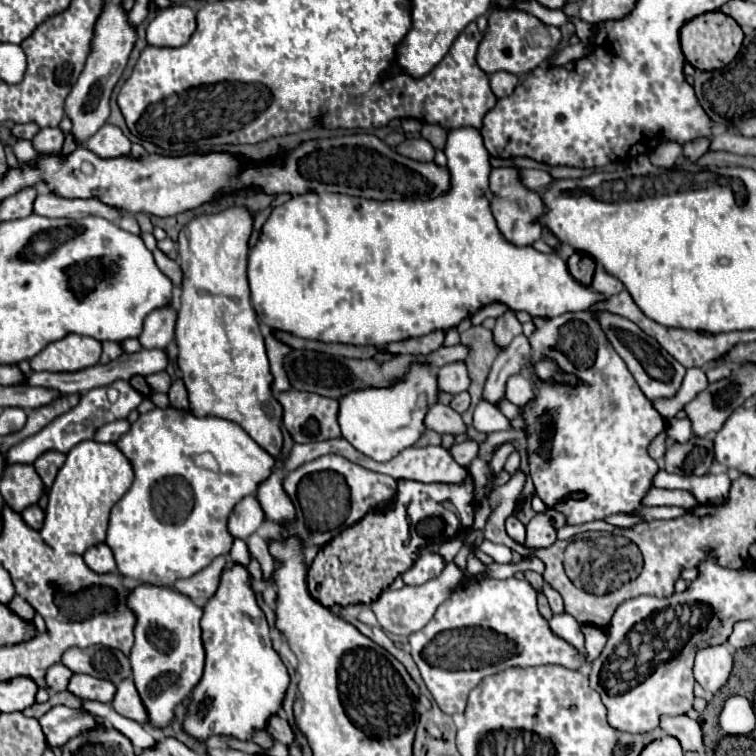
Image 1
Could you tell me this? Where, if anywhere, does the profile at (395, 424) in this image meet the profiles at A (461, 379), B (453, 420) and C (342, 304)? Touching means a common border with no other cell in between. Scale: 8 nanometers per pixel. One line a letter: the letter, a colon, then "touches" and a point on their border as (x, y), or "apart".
A: touches (437, 380)
B: touches (426, 414)
C: apart

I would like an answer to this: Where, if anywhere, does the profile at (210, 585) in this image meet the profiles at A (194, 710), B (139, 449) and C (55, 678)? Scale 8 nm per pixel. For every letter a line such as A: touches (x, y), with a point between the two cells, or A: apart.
A: touches (219, 581)
B: touches (199, 570)
C: apart

